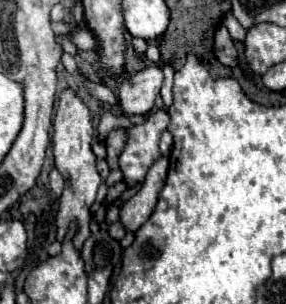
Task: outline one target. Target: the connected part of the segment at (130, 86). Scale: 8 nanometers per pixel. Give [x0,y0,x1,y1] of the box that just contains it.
[119,66,163,116]

